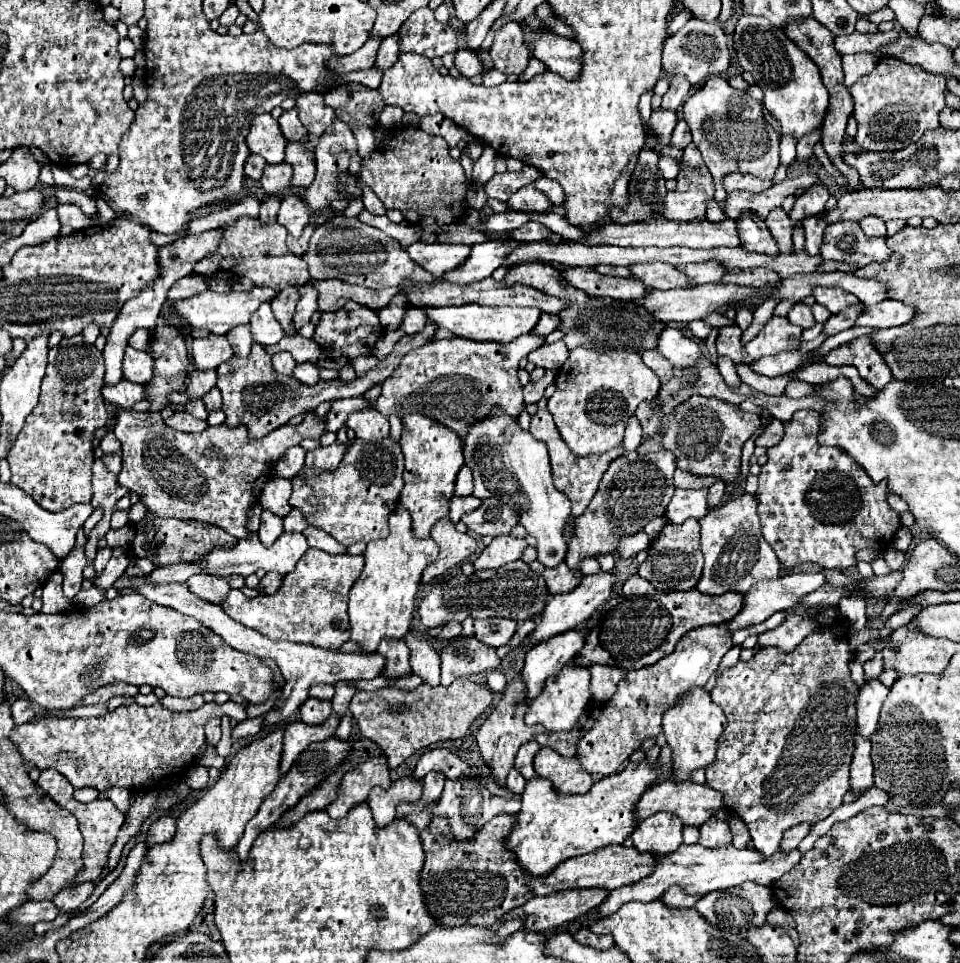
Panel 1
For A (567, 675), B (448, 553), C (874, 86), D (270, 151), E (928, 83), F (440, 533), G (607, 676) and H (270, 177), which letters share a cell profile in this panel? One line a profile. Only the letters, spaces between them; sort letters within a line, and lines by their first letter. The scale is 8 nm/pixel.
A
B F
C E
D
G
H

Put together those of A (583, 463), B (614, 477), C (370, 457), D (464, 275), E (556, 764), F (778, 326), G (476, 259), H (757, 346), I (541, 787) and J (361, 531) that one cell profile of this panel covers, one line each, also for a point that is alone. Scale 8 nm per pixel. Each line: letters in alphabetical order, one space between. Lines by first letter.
A
B
C J
D G
E
F H
I

